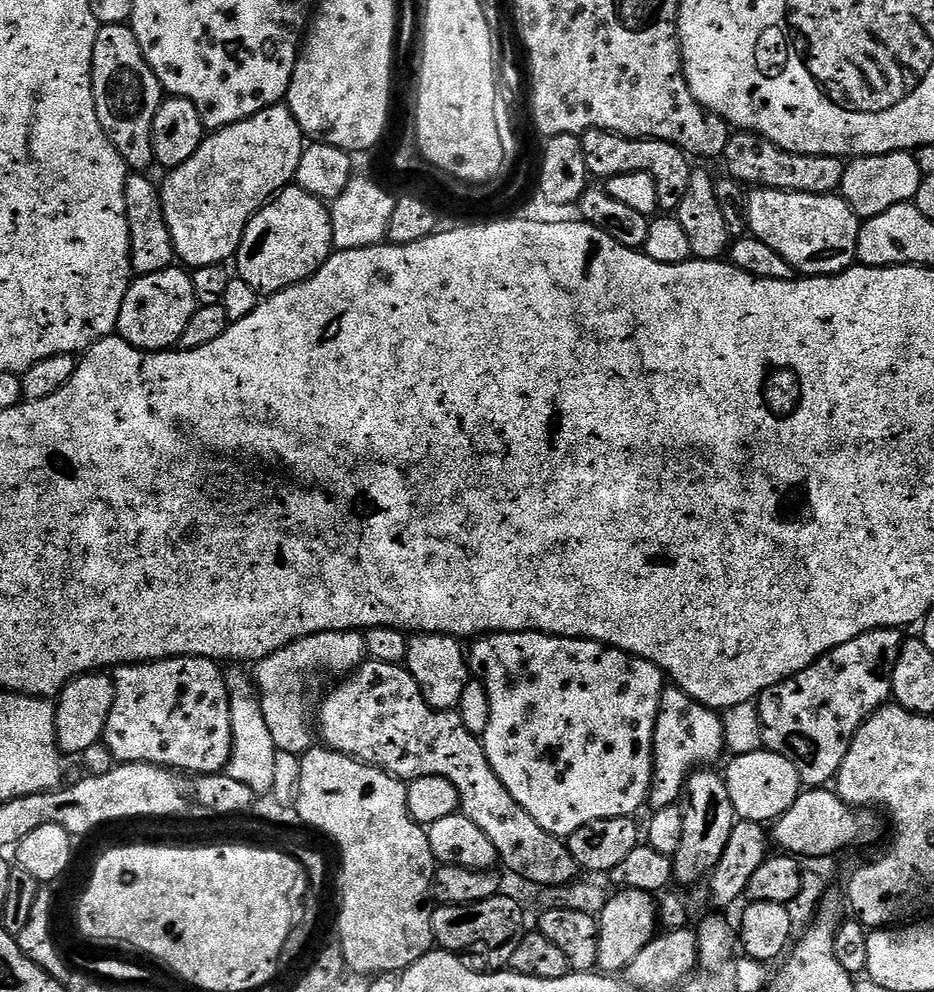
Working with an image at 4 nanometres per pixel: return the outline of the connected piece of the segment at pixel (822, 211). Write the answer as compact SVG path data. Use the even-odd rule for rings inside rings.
M757 188L747 197L748 232L786 258L801 277L836 276L857 263L861 219L839 194L802 194Z

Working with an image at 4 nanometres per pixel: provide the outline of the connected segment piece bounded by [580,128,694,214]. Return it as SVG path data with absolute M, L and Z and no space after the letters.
M597 128L585 132L580 137L580 142L586 166L593 177L607 178L631 172L650 174L658 186L660 208L665 213L675 213L676 207L682 202L682 198L686 194L688 183L694 171L693 165L688 165L690 163L689 157L680 149L661 140L635 140L629 136L603 132Z

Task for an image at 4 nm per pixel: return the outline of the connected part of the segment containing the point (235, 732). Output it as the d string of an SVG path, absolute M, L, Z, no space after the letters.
M232 666L225 671L227 690L230 694L230 716L232 732L232 752L230 762L225 768L227 776L237 779L243 785L249 786L257 796L266 796L274 786L275 761L277 748L274 738L263 717L261 697L251 673Z

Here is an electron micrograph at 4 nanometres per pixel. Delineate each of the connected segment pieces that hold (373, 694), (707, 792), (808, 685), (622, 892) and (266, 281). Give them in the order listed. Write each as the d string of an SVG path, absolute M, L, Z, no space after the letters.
M365 659L359 668L351 674L345 675L344 680L320 704L318 712L318 736L322 739L323 747L333 748L347 756L354 756L366 764L374 764L384 769L391 776L396 776L402 781L430 778L431 776L445 776L454 782L454 790L460 795L460 812L494 842L499 863L505 864L516 876L529 880L532 884L541 886L569 885L577 879L578 866L568 852L568 845L559 836L551 836L502 786L498 774L490 766L484 753L481 737L470 734L462 722L459 711L438 712L422 698L422 690L418 682L409 674L407 667L398 664L387 664L377 660Z
M697 770L684 785L682 793L682 842L674 857L674 880L679 884L703 881L711 872L730 842L730 834L737 822L734 802L730 802L730 790L723 775L716 770Z
M875 628L819 656L806 670L760 693L763 747L794 762L801 785L809 789L831 785L854 734L872 713L893 699L892 679L901 643L897 629Z
M621 888L613 891L606 906L598 915L598 968L604 974L620 974L646 950L646 946L658 935L658 900L653 893Z
M289 186L276 193L246 226L234 257L235 271L258 294L281 292L309 280L333 251L329 205L305 188Z

